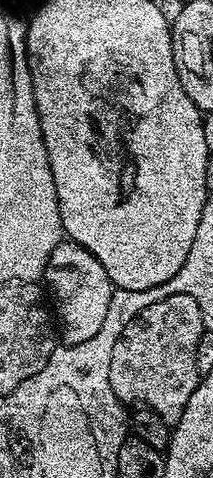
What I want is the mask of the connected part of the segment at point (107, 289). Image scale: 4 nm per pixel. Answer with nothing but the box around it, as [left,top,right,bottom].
[43,240,115,346]

